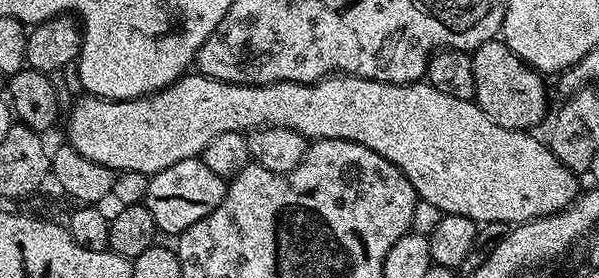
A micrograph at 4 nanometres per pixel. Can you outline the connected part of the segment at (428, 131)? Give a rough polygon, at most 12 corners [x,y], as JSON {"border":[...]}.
{"border":[[188,72],[83,96],[66,141],[150,176],[225,132],[365,144],[444,214],[518,224],[581,192],[473,100],[336,73]]}

